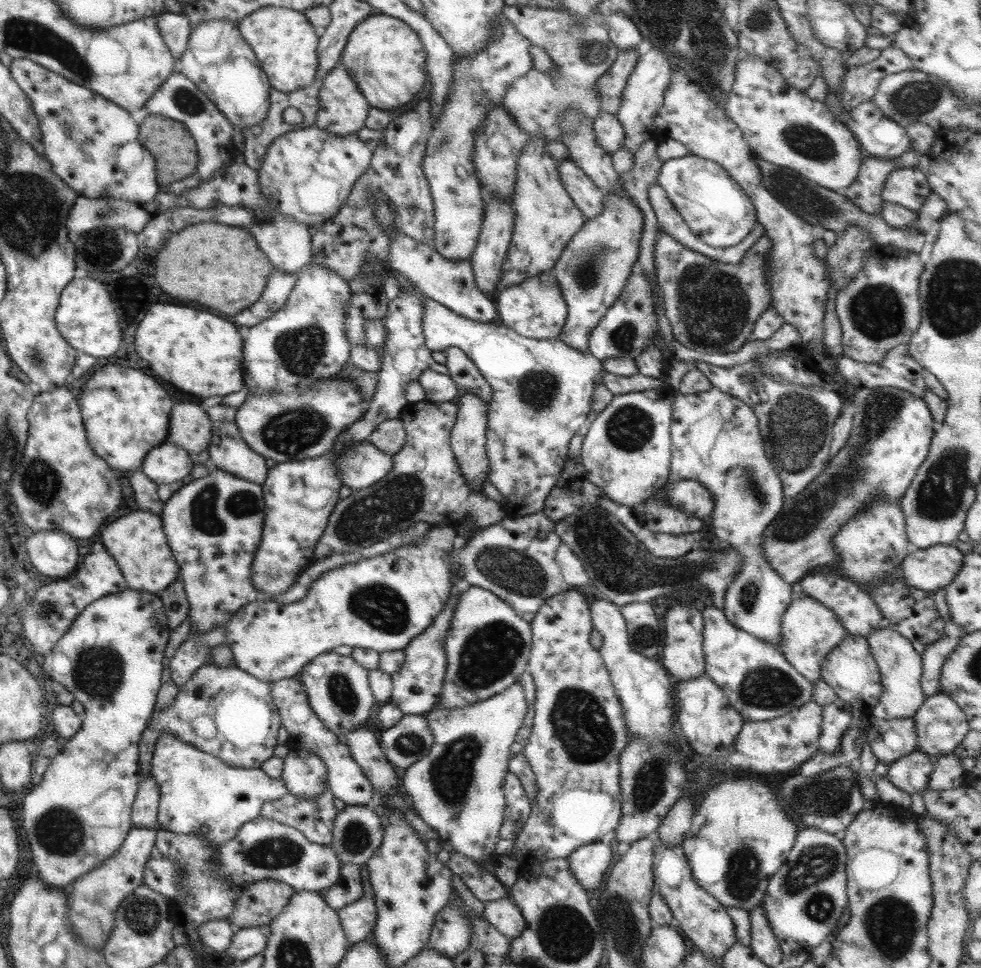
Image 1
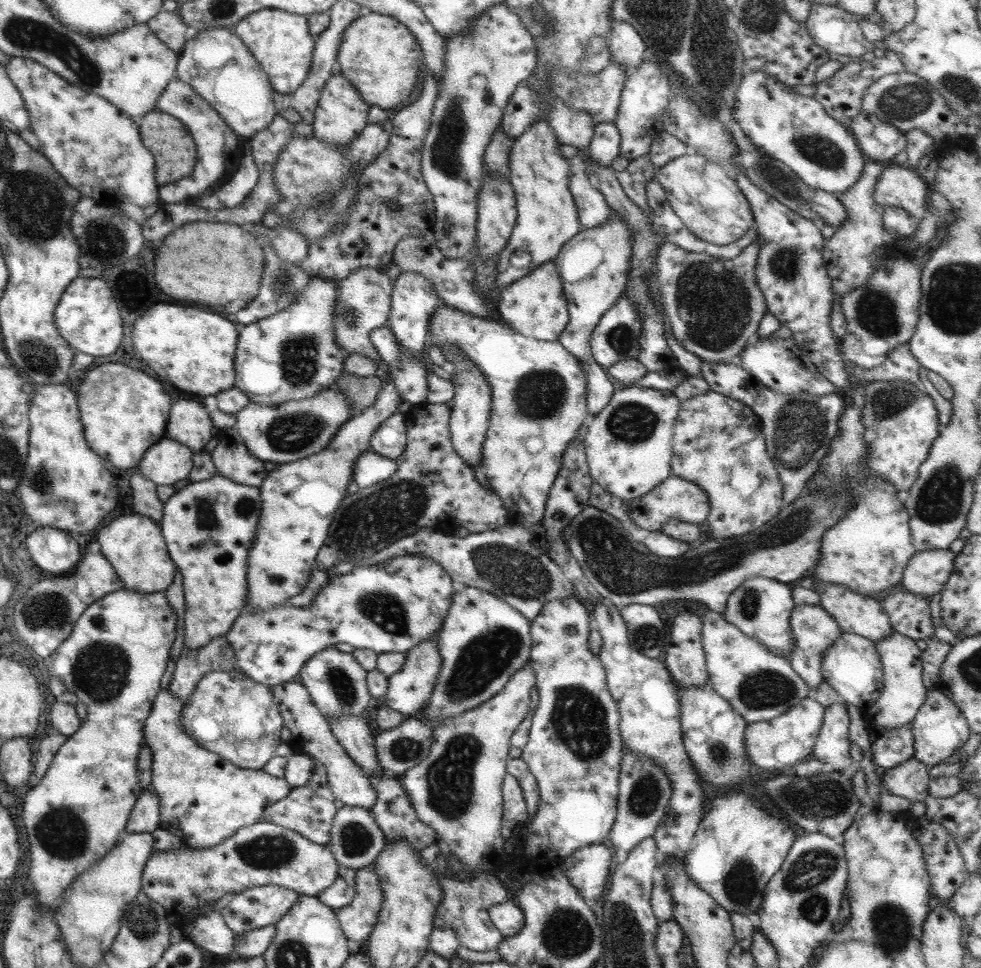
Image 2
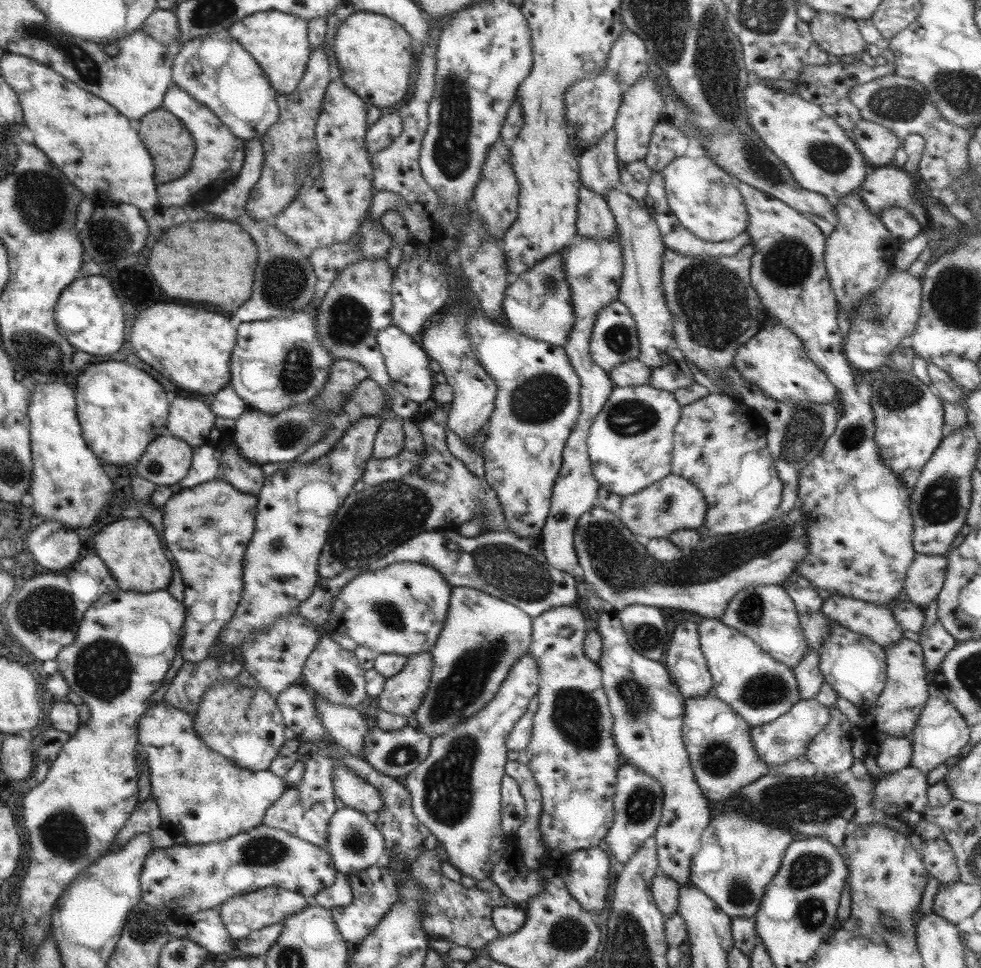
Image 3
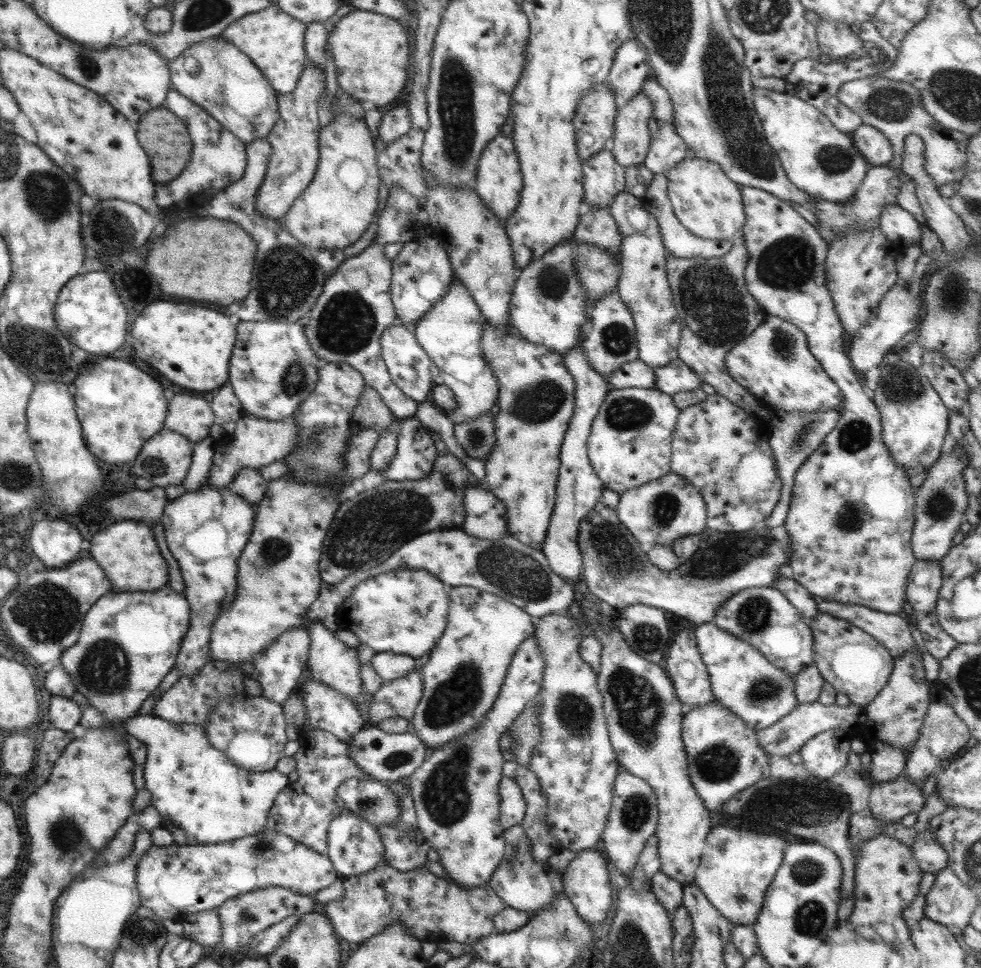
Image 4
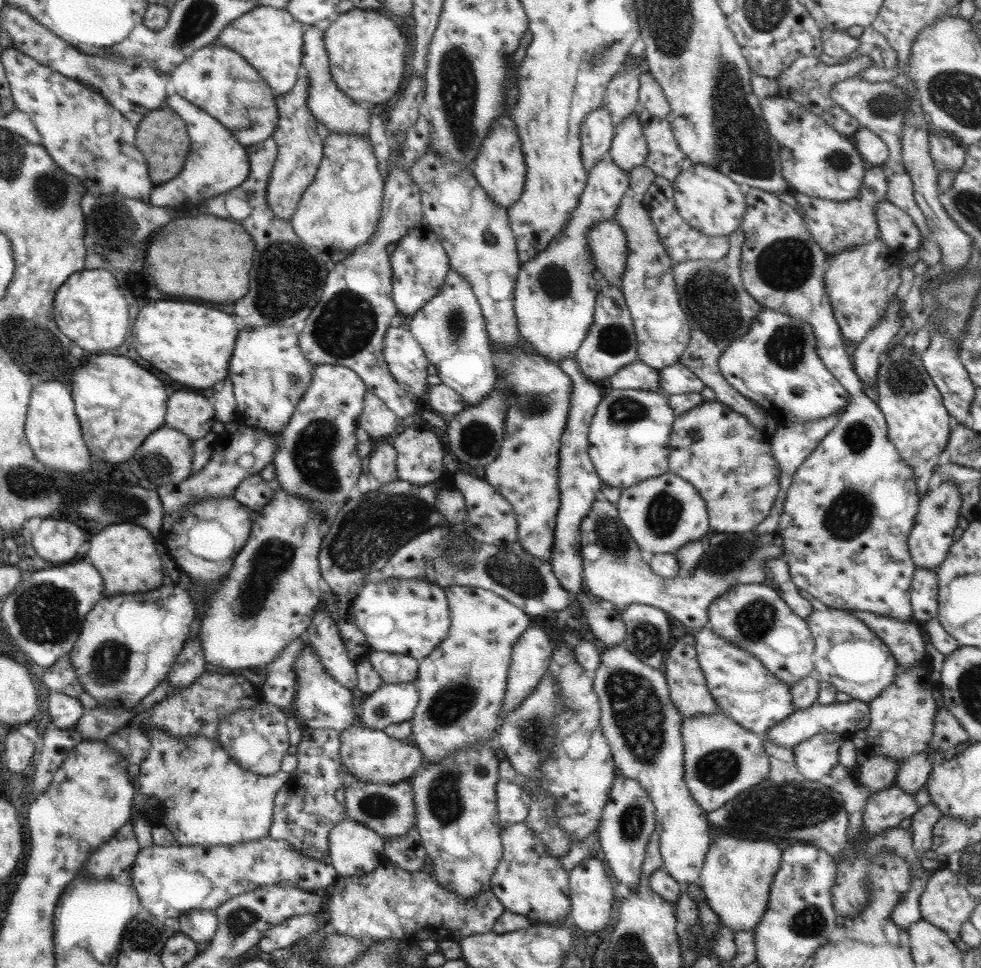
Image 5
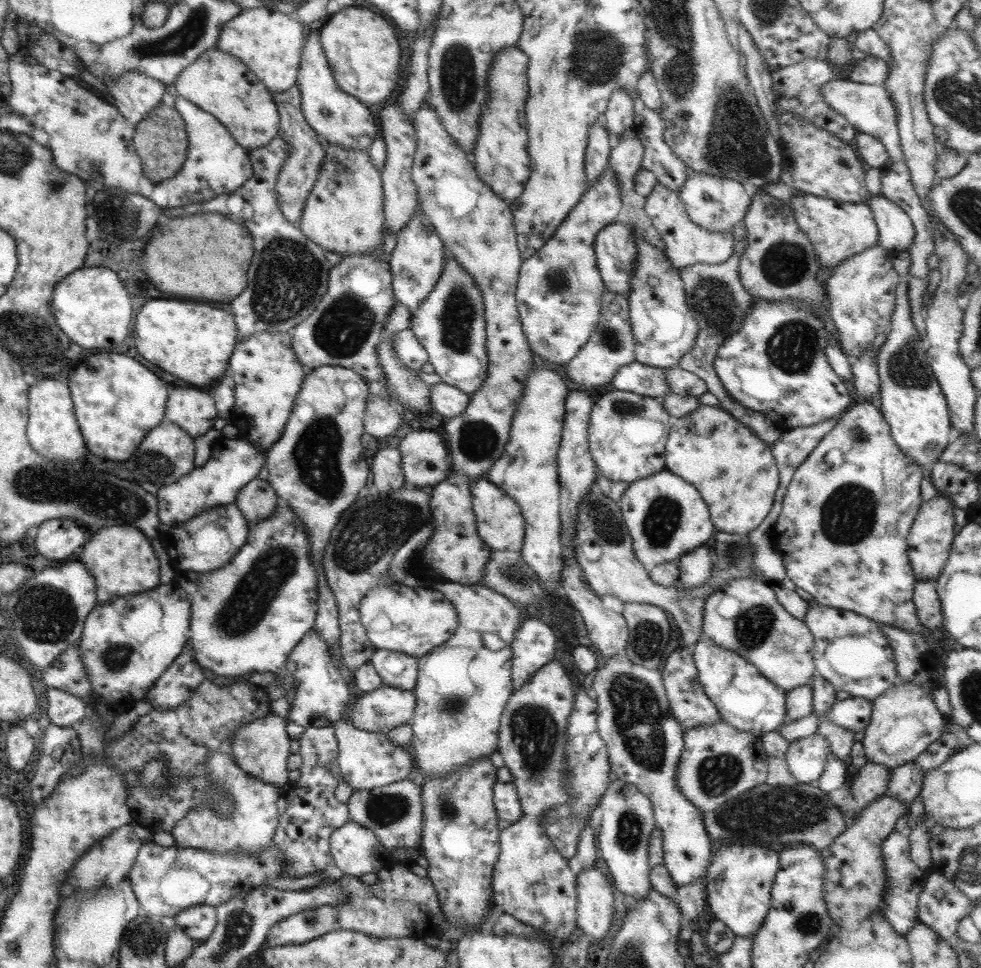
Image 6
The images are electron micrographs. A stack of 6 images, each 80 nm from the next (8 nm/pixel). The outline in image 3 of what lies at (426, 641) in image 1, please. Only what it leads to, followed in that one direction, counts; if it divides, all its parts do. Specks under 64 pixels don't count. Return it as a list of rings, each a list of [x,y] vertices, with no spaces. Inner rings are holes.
[[[427,650],[411,654],[408,658],[407,665],[398,674],[386,679],[376,701],[378,710],[399,714],[411,720],[428,690],[433,656]]]

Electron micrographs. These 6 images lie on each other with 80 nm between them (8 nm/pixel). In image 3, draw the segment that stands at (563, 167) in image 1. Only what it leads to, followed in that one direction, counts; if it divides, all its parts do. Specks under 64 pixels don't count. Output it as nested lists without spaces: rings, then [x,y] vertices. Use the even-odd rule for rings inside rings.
[[[579,184],[577,206],[577,236],[587,238],[615,238],[618,235],[614,215],[604,196]]]

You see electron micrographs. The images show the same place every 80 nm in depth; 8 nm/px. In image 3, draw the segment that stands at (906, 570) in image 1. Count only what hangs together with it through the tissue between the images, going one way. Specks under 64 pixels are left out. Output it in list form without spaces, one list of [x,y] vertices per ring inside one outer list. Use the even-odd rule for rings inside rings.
[[[916,553],[908,567],[903,597],[914,606],[928,606],[943,587],[948,559],[945,554]]]

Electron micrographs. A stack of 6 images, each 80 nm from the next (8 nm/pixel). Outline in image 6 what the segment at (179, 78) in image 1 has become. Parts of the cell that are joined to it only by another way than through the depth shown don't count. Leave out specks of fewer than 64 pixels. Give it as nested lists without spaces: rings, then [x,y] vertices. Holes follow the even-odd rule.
[[[179,94],[175,97],[174,108],[184,119],[189,138],[187,157],[182,168],[172,178],[156,183],[150,200],[160,208],[176,208],[192,202],[206,202],[220,193],[234,193],[252,176],[253,166],[248,152],[235,142],[216,117]]]

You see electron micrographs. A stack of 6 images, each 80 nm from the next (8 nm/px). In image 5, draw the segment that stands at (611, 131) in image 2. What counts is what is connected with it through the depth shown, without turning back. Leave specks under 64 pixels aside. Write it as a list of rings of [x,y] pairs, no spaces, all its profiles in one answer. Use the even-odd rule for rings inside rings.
[[[605,155],[588,170],[588,182],[580,195],[578,206],[572,211],[566,226],[548,243],[548,246],[534,258],[520,267],[514,288],[513,309],[522,342],[536,352],[548,357],[552,363],[572,358],[588,336],[594,322],[595,301],[599,284],[595,279],[595,264],[588,244],[588,231],[603,220],[615,221],[626,190],[629,187],[629,174],[622,170],[610,157]]]

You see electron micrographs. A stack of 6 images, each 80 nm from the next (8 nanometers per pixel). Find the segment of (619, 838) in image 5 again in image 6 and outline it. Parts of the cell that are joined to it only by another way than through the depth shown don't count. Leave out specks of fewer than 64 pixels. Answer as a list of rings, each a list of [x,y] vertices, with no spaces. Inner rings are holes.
[[[612,778],[609,787],[599,801],[602,809],[602,820],[600,820],[600,832],[598,834],[598,848],[604,860],[606,870],[610,873],[610,880],[614,880],[614,888],[620,894],[632,896],[636,901],[644,899],[648,892],[652,891],[649,881],[651,868],[648,864],[649,839],[655,830],[655,818],[651,800],[642,794],[633,784],[628,784],[619,778]]]

